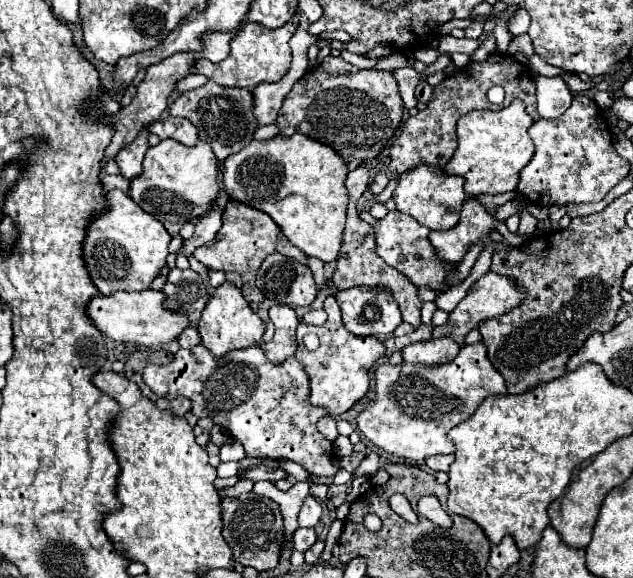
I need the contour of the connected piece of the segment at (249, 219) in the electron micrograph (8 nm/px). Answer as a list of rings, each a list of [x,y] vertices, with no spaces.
[[[228,200],[226,208],[224,208],[222,228],[218,230],[216,240],[210,242],[208,246],[196,248],[194,250],[194,258],[200,260],[206,268],[212,268],[212,270],[238,272],[242,276],[242,282],[244,282],[244,298],[246,298],[246,302],[260,304],[264,300],[264,296],[254,284],[256,272],[258,272],[262,260],[268,254],[274,252],[278,234],[280,234],[280,228],[276,226],[276,222],[268,214],[264,214],[264,212],[260,212],[256,208],[250,208],[250,206],[242,204],[242,202]]]

